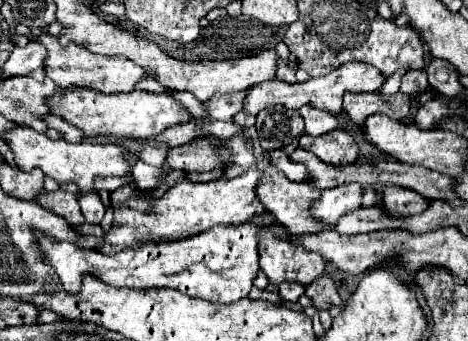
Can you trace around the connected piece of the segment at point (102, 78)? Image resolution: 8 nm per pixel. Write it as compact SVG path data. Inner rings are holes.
M39 34L35 36L37 42L41 42L47 50L47 58L43 60L45 74L57 82L63 90L69 88L91 88L103 94L117 94L117 92L129 92L135 88L139 80L145 78L145 72L139 66L133 66L127 58L101 58L97 54L89 54L87 50L81 50L81 46L69 46L69 50L61 50L61 44L55 36Z

